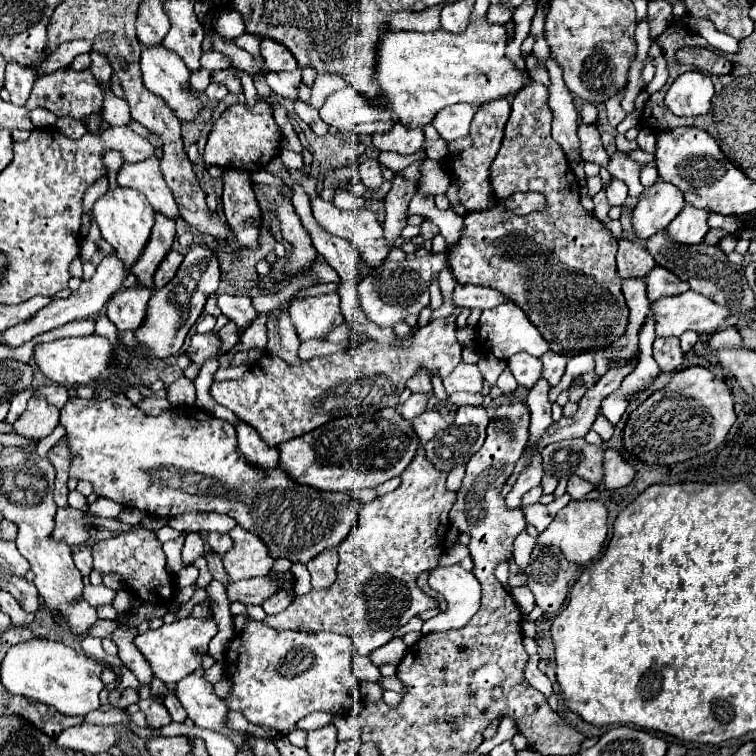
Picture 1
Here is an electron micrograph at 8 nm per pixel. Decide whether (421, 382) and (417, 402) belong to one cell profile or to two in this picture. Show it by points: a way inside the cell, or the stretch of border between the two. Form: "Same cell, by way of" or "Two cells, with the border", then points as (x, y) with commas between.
Two cells, with the border (412, 393), (424, 392), (426, 393), (426, 395), (430, 395), (430, 393), (433, 392)

